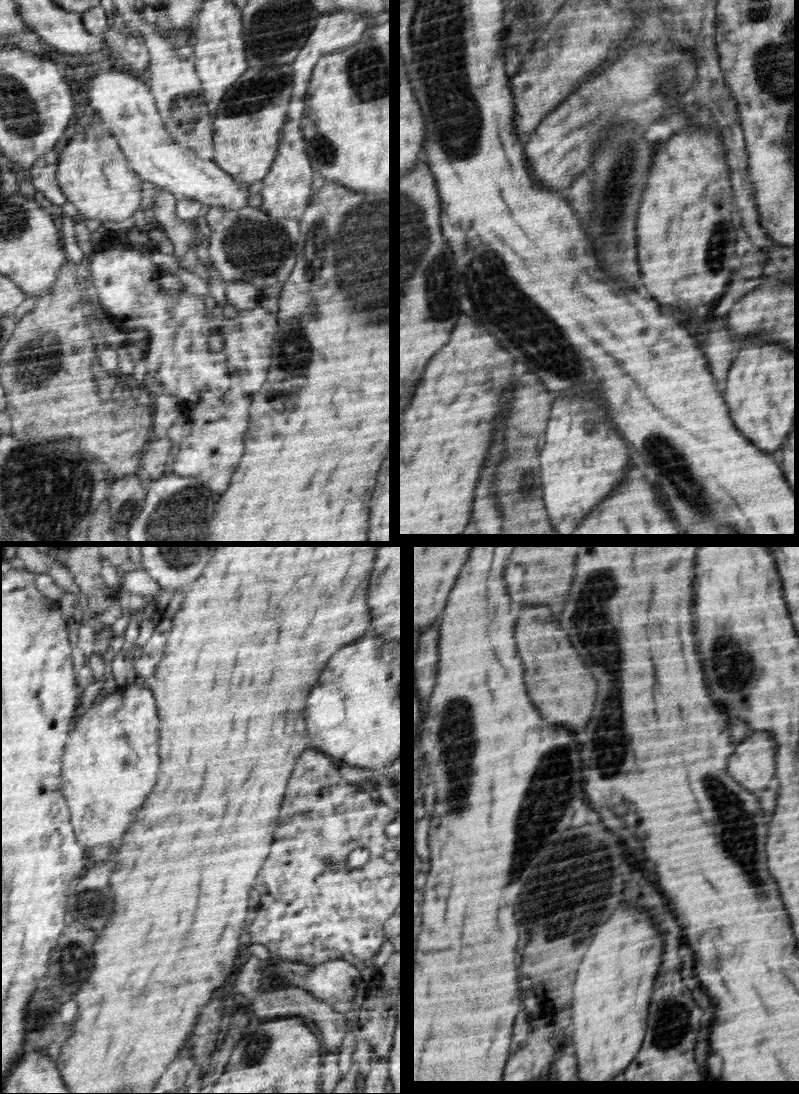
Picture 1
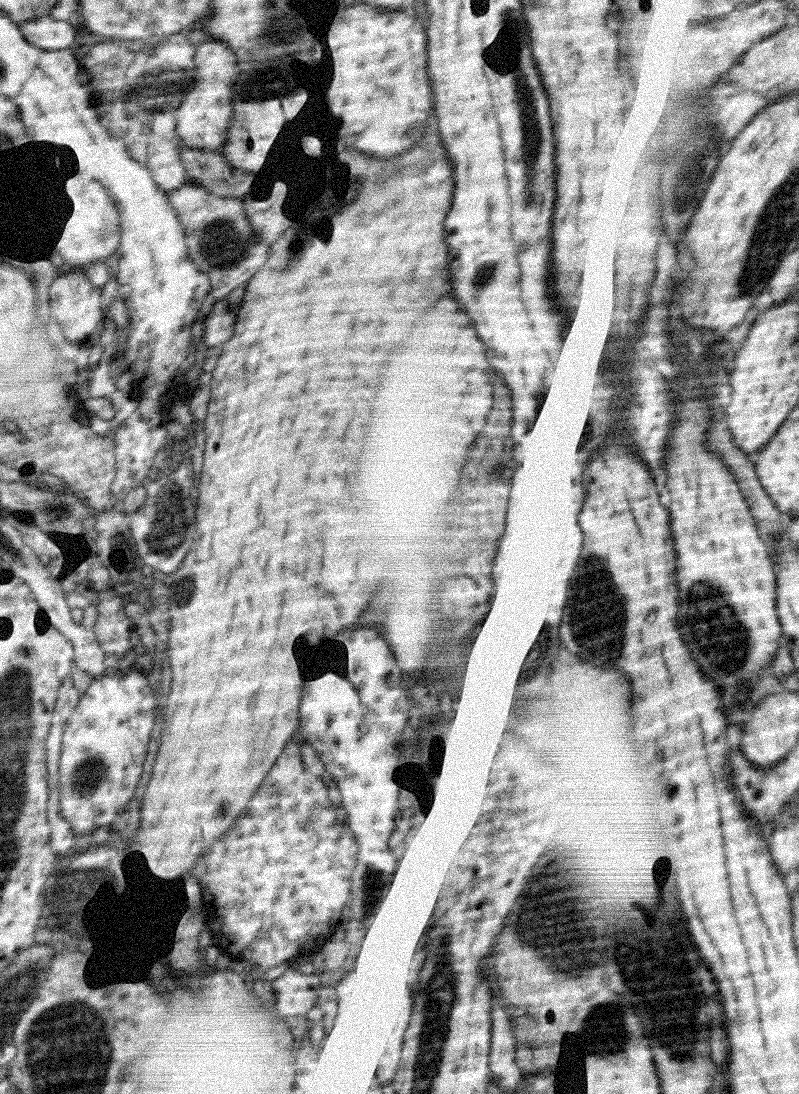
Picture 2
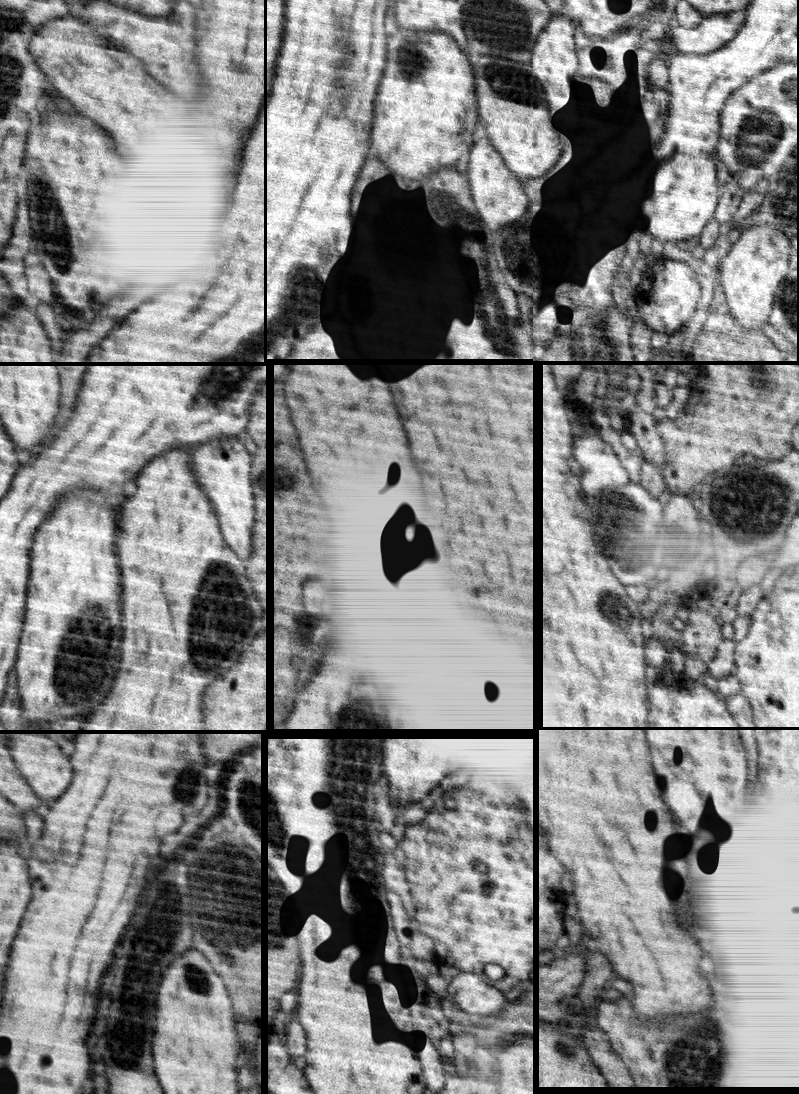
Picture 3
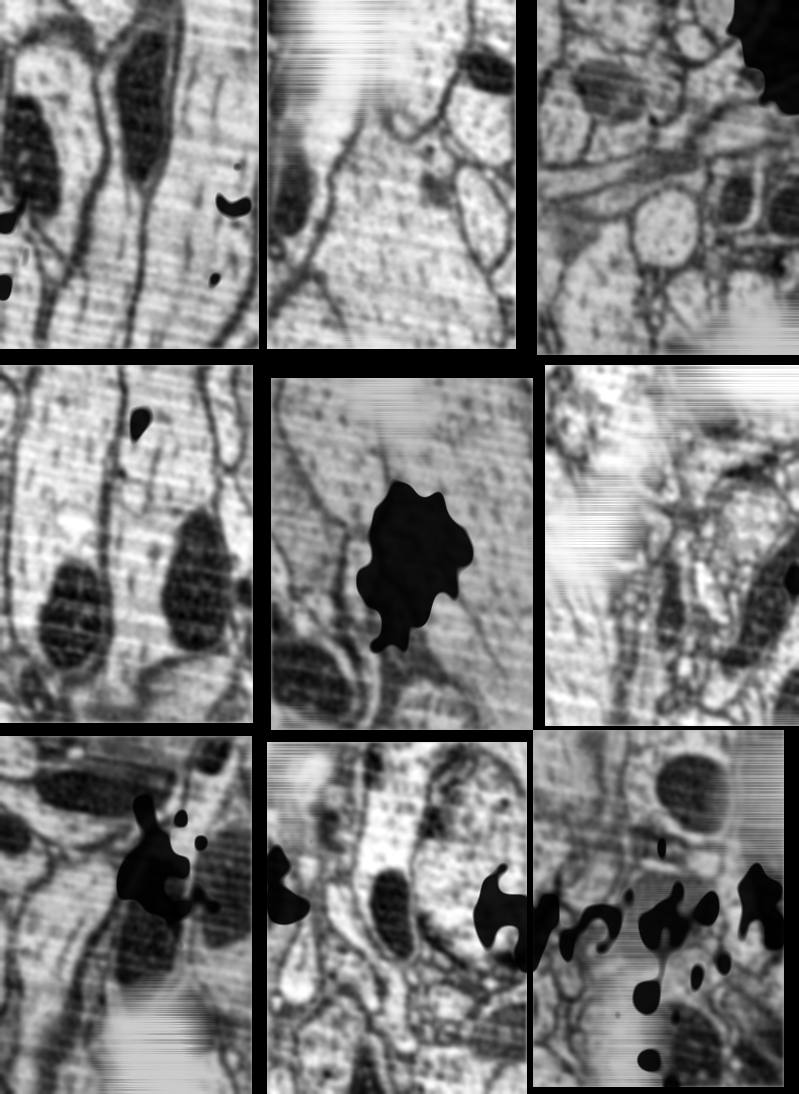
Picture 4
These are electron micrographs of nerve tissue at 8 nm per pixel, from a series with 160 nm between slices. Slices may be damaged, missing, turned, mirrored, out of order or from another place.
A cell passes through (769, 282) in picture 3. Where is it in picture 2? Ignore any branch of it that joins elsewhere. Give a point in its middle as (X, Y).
(6, 301)

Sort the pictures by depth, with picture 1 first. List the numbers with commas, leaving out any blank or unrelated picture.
1, 3, 2, 4

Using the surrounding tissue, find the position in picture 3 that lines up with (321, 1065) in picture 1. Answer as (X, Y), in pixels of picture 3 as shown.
(495, 1082)

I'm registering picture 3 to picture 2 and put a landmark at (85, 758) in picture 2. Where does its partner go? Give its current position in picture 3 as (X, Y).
(718, 773)

